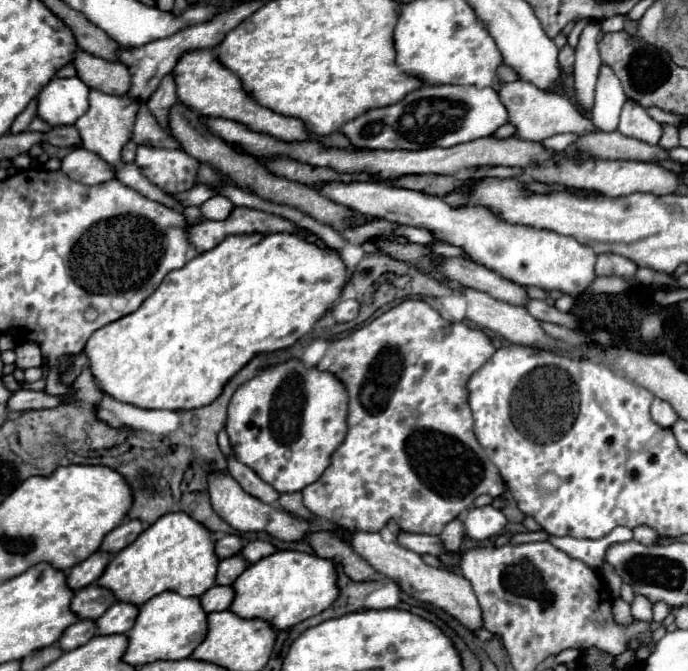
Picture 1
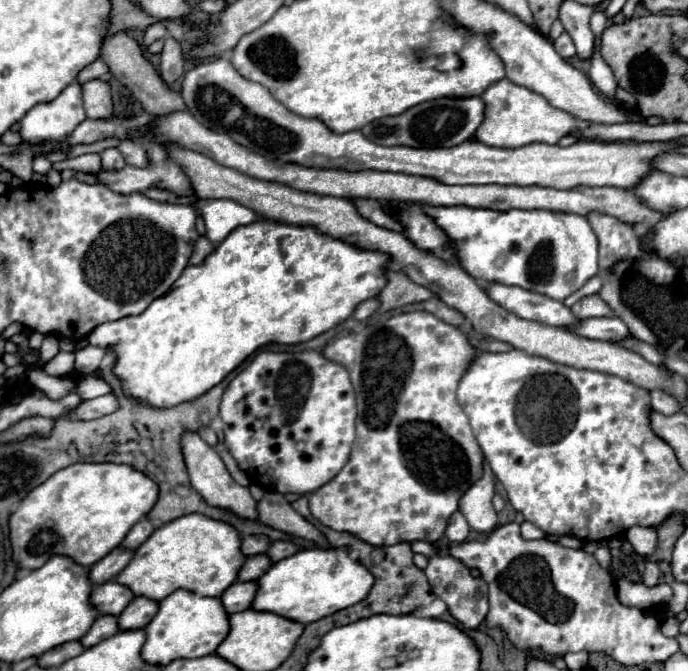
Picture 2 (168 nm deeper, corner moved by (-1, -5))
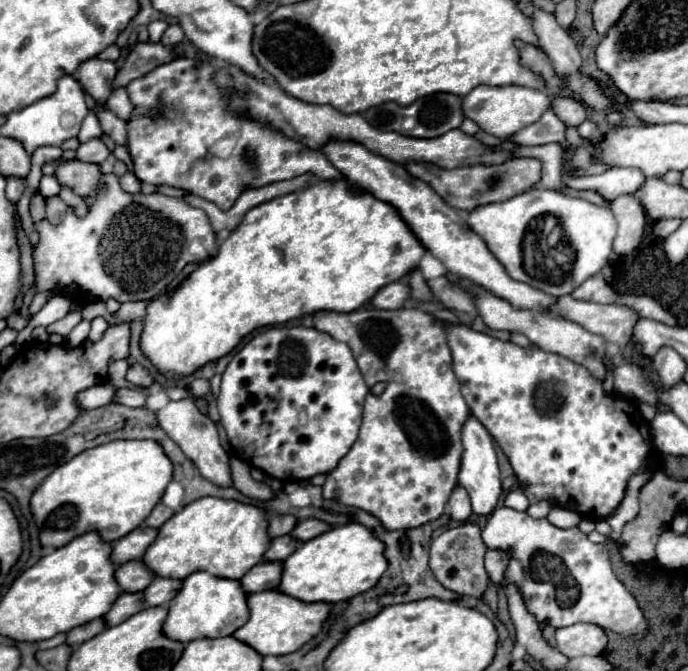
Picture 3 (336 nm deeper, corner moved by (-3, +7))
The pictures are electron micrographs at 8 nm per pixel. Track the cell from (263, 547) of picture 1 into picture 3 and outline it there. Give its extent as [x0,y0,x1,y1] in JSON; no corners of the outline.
[291,520,329,542]

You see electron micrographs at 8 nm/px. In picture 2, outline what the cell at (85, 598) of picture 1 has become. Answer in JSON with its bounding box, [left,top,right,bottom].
[91,580,135,616]

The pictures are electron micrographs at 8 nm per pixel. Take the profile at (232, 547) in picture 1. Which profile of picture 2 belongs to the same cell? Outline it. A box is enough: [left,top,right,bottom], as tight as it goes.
[241,536,271,556]

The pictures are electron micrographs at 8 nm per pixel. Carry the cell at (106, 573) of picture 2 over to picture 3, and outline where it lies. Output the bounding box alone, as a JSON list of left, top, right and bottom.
[111,526,157,564]

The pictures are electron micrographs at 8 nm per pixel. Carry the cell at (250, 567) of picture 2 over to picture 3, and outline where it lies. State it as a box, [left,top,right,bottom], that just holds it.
[263,536,297,562]

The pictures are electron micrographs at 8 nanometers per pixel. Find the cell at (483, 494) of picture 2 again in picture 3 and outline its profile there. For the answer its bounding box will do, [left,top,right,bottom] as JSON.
[459,416,501,514]

